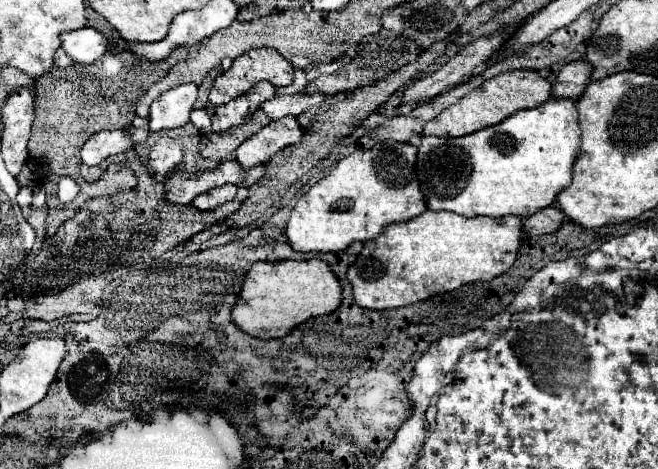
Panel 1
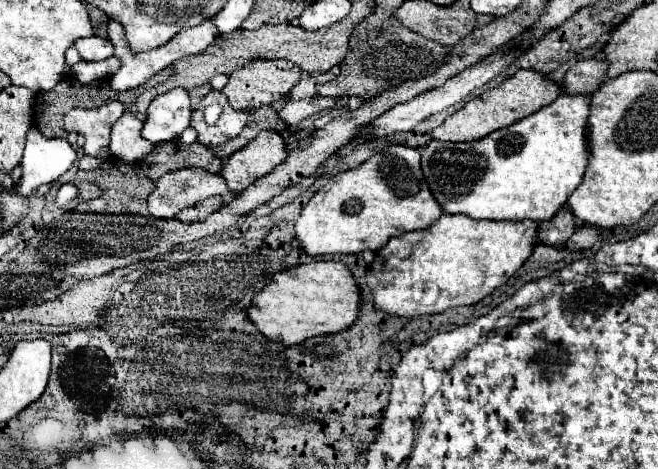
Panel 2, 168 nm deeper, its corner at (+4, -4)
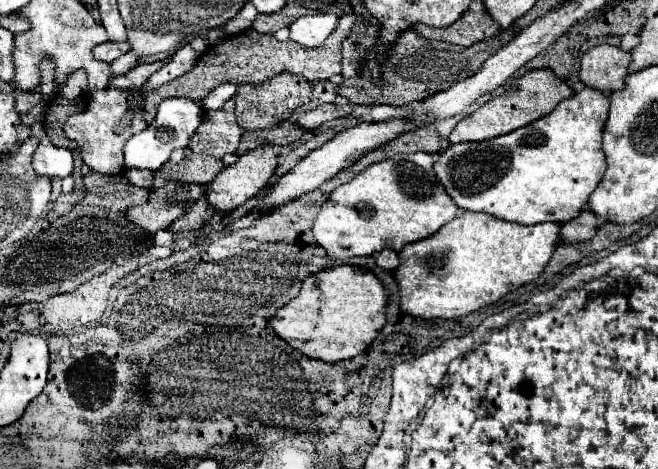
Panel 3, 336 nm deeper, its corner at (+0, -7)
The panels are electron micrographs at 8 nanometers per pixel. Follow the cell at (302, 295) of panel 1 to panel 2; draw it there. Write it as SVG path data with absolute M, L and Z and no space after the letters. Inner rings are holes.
M317 261L273 275L267 289L255 295L249 317L267 339L289 347L317 335L347 331L357 321L359 305L361 291L349 267L343 261Z

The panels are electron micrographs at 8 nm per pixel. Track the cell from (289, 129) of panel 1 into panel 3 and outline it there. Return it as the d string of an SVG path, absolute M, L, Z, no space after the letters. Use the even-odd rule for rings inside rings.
M261 144L255 150L247 150L243 156L239 156L239 160L235 164L227 166L221 174L217 174L207 184L205 198L211 206L215 206L217 212L231 212L237 206L245 204L255 194L259 194L269 184L275 170L277 170L277 152L275 152L275 148L271 144Z

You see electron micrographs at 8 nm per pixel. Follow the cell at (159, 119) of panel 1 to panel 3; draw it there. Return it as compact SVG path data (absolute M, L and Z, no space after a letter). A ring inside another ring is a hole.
M167 98L159 104L155 120L147 126L147 130L131 136L125 144L125 166L137 168L137 170L159 170L167 160L169 154L175 148L185 148L189 144L189 138L197 130L201 122L203 110L197 102L187 98Z

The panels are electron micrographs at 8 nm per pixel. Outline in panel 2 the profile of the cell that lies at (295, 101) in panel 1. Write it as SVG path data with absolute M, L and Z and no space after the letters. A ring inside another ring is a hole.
M315 95L311 99L301 99L301 101L287 101L285 107L279 111L279 115L283 117L283 121L287 121L287 125L297 125L311 115L317 115L325 109L331 109L335 105L335 101L337 99L321 97L321 95Z

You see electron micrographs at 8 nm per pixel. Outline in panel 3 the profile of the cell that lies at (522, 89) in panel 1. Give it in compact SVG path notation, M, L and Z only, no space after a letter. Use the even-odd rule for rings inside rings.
M549 68L529 70L525 76L517 78L517 86L509 88L505 94L499 94L499 96L491 98L489 102L485 102L483 106L479 106L473 112L473 116L465 116L463 120L459 120L459 124L449 134L449 142L451 144L479 142L479 140L495 138L499 134L507 134L511 130L517 130L519 126L527 126L529 122L547 116L561 100L569 98L571 94L573 94L573 90L561 78L557 78L553 74L553 70L549 70Z

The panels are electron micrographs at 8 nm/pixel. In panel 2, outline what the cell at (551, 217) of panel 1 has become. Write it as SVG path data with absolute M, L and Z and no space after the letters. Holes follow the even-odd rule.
M569 207L557 213L551 221L539 223L539 243L545 245L563 245L575 233L575 215Z

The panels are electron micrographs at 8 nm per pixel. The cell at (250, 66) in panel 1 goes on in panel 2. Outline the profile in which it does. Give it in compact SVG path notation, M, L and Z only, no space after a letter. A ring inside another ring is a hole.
M275 59L275 61L253 61L247 63L243 69L237 69L235 73L229 75L229 83L221 89L231 107L235 111L251 111L259 109L263 105L273 105L275 101L283 99L301 79L301 69L285 59Z

